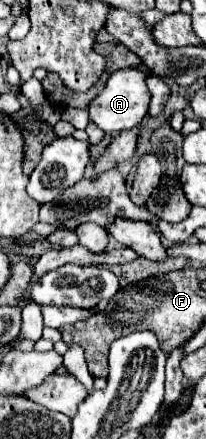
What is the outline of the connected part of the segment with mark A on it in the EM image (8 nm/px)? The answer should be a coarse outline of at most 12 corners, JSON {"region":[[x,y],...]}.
{"region":[[111,73],[89,119],[105,133],[137,127],[147,115],[147,73]]}

